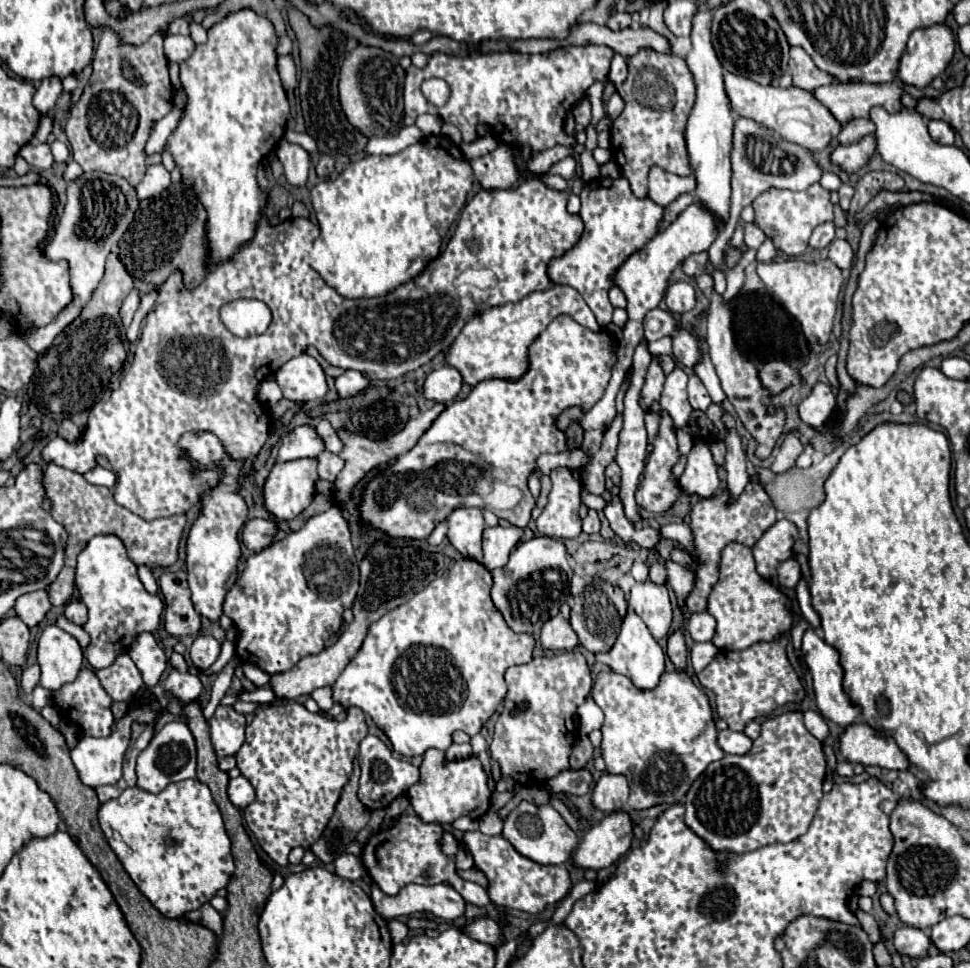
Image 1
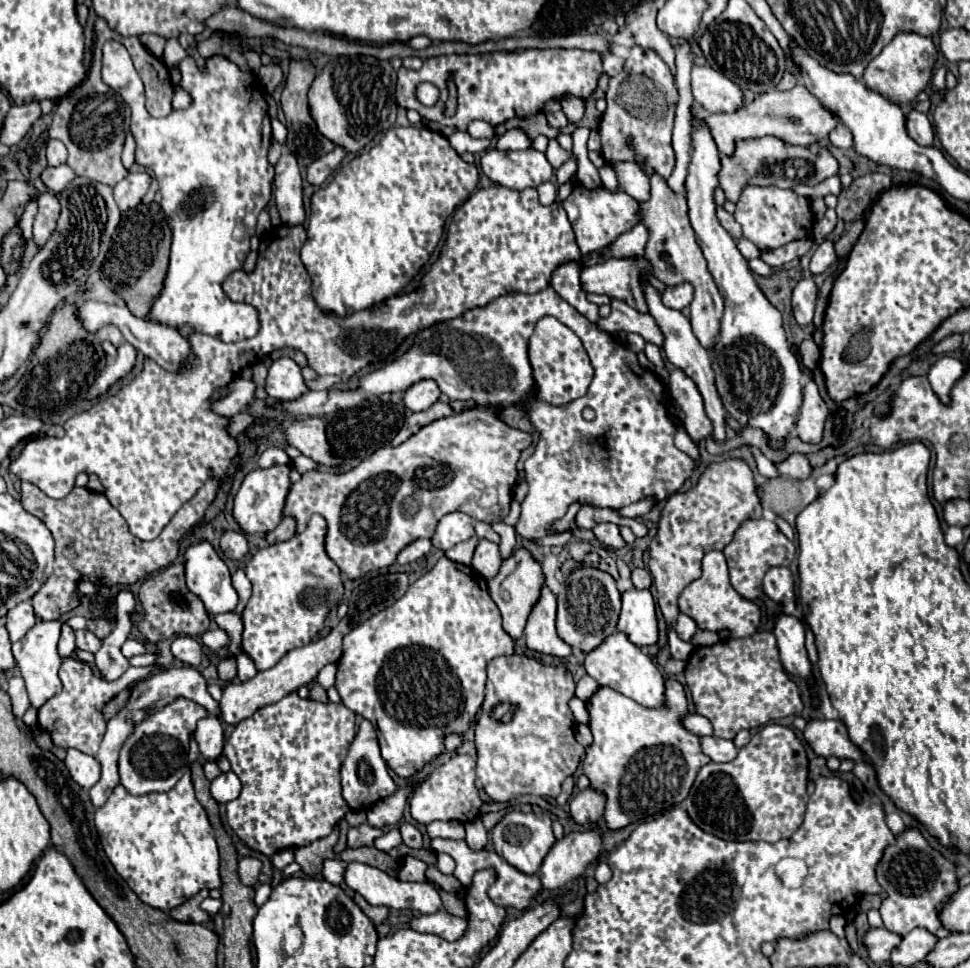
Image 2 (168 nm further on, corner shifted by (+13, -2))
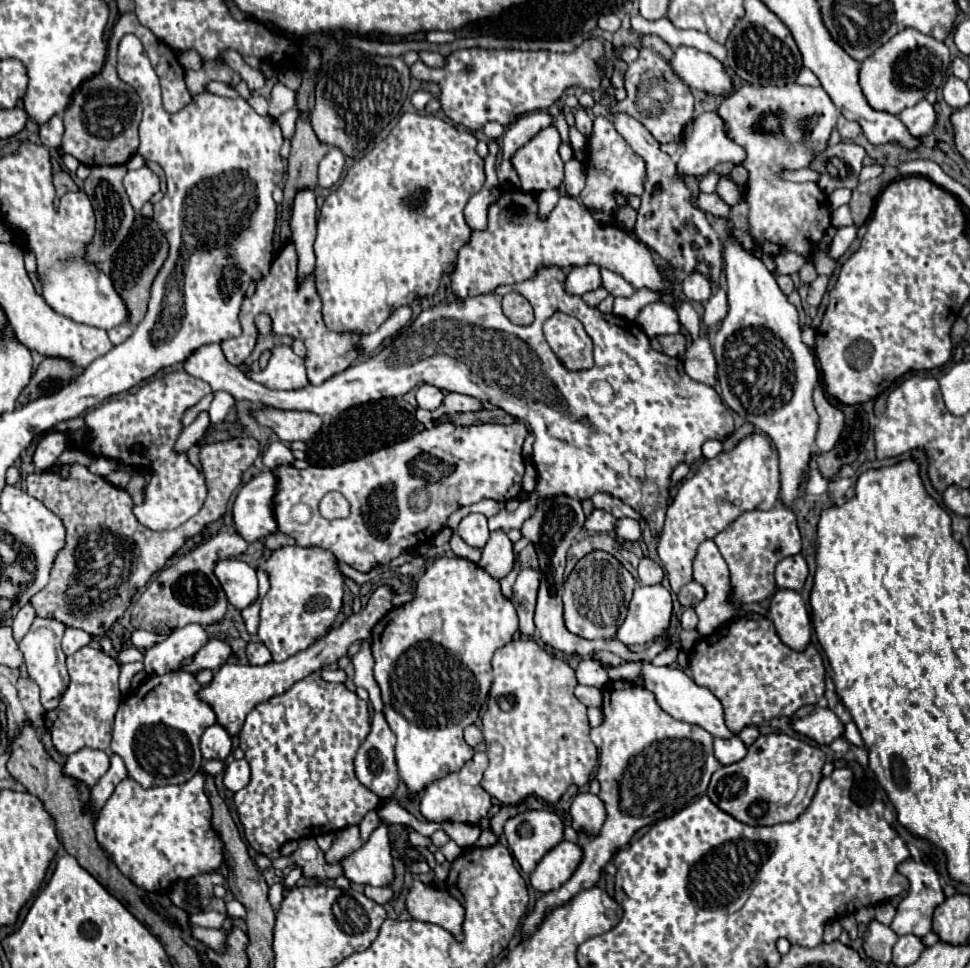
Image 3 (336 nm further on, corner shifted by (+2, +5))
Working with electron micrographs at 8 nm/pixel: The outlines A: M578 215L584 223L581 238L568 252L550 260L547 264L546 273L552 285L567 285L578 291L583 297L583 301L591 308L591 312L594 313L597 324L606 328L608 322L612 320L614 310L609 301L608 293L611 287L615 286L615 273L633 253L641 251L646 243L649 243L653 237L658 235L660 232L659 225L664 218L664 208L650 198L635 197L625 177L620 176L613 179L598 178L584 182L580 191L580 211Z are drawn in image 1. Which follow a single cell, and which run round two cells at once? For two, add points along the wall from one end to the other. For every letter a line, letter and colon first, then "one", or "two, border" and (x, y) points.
A: one

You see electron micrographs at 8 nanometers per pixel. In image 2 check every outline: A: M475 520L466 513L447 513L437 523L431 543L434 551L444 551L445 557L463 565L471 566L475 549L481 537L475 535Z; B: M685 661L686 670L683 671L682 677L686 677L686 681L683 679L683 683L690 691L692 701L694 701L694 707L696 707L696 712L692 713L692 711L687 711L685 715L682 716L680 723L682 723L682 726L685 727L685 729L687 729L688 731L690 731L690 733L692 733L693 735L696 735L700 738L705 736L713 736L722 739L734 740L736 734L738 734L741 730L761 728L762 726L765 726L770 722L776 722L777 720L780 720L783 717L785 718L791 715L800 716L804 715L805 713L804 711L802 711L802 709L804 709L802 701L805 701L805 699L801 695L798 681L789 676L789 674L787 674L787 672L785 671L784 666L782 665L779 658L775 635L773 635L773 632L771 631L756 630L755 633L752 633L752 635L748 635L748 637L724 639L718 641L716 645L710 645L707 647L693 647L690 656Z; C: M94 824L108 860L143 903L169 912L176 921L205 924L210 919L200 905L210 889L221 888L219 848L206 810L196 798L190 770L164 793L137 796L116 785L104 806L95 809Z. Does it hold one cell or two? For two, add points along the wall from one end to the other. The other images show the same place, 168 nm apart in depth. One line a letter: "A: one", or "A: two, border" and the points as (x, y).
A: two, border (474, 535), (451, 546), (445, 552)
B: two, border (696, 712), (702, 714), (709, 721), (713, 735)
C: two, border (209, 889), (204, 887), (200, 889), (168, 911)

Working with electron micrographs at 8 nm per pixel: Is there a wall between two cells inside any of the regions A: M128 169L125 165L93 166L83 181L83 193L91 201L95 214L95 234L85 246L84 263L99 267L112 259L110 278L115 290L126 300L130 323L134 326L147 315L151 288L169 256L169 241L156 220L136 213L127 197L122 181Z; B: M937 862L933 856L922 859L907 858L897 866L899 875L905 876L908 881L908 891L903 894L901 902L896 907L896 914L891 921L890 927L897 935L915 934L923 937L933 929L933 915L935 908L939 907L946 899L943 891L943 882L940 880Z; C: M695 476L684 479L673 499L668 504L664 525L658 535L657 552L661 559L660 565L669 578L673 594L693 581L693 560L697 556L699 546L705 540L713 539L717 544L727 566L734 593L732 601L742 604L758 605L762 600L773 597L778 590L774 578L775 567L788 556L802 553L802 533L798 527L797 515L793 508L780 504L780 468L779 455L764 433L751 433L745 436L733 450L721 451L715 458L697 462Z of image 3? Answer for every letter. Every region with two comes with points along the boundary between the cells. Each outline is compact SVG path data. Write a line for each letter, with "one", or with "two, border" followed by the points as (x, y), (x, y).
A: two, border (136, 213), (122, 242), (112, 254), (112, 258)
B: one
C: two, border (779, 504), (769, 509), (744, 511), (713, 539)

